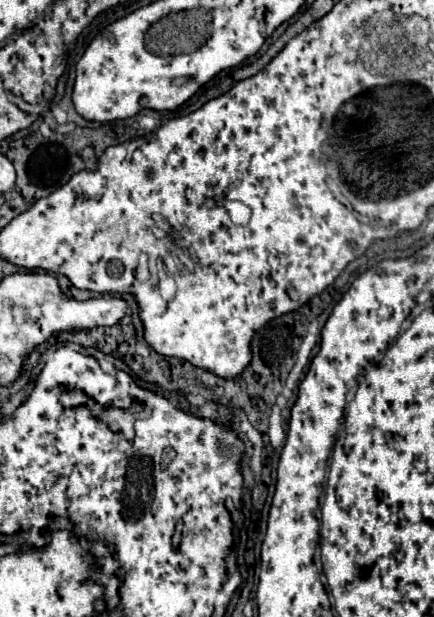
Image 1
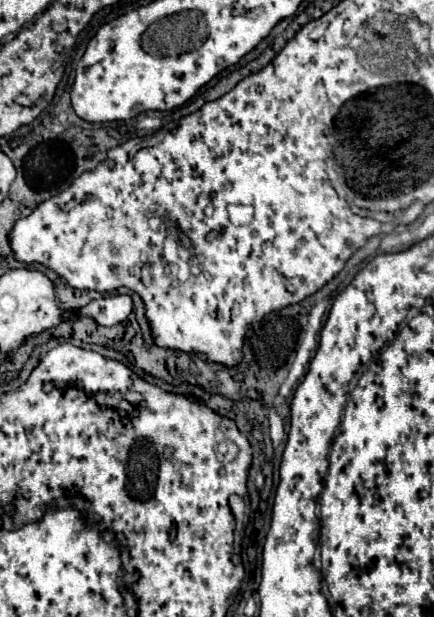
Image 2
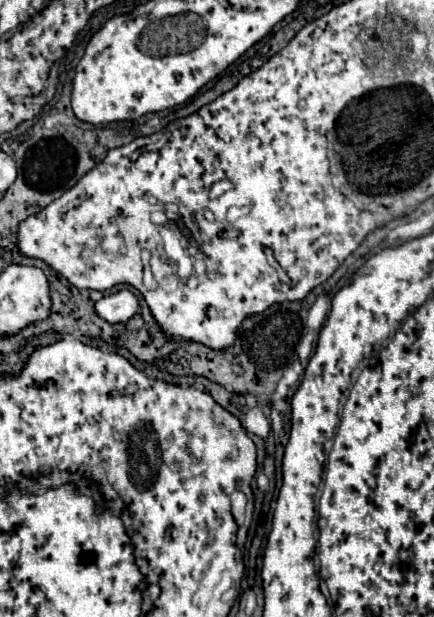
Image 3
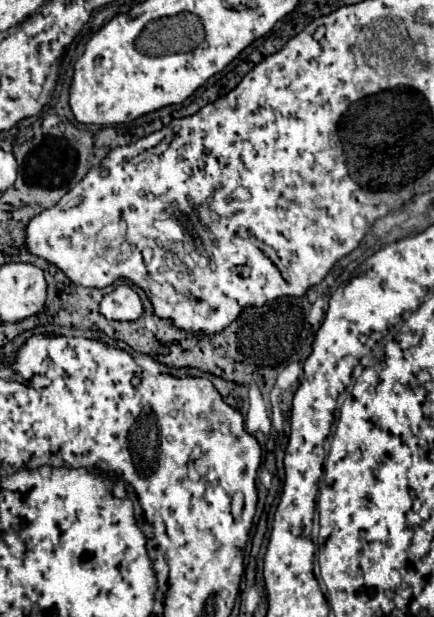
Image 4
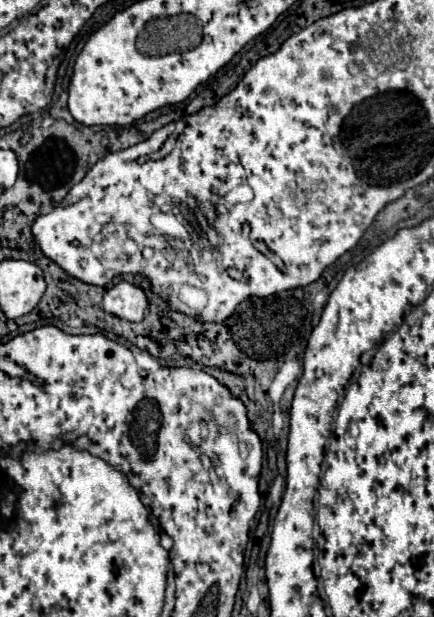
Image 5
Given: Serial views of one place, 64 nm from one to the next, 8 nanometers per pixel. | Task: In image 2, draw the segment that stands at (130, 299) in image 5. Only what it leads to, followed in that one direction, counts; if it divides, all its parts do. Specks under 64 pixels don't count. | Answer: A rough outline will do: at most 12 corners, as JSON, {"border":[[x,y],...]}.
{"border":[[126,294],[92,300],[78,310],[102,326],[124,322],[132,312]]}

